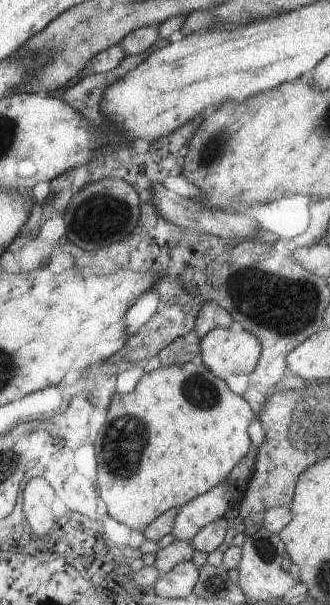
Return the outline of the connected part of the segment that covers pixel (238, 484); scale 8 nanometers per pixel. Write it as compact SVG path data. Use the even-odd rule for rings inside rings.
M251 444L248 452L234 465L228 476L222 481L207 490L205 493L194 497L180 507L180 512L175 516L171 534L174 539L189 542L191 538L209 522L215 521L222 516L235 514L239 500L244 496L245 486L250 478L256 460L257 450Z

